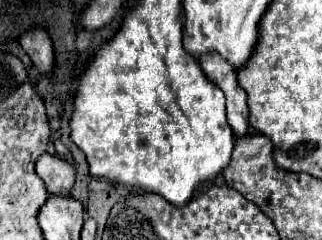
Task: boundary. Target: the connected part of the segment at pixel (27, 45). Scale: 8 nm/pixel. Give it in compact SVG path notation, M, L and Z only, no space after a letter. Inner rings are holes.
M32 28L20 36L20 44L32 58L34 66L42 72L42 76L50 76L50 70L54 66L54 50L48 32L44 28Z

